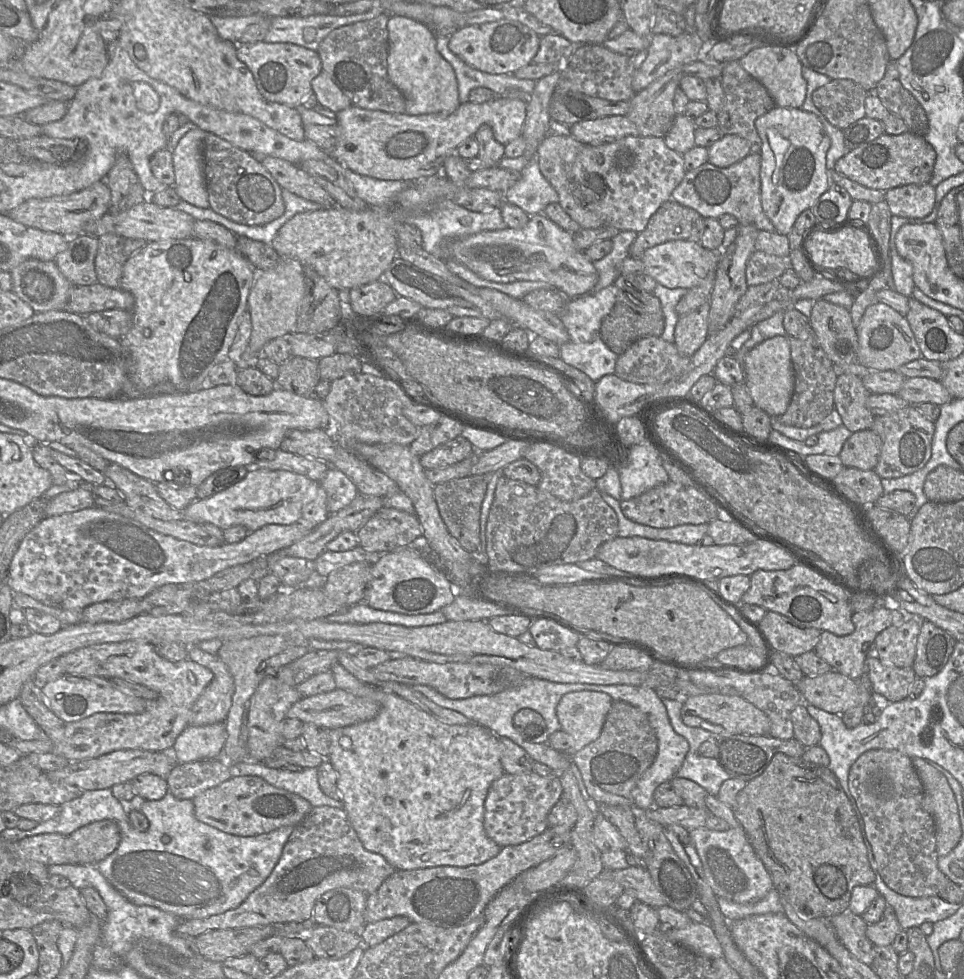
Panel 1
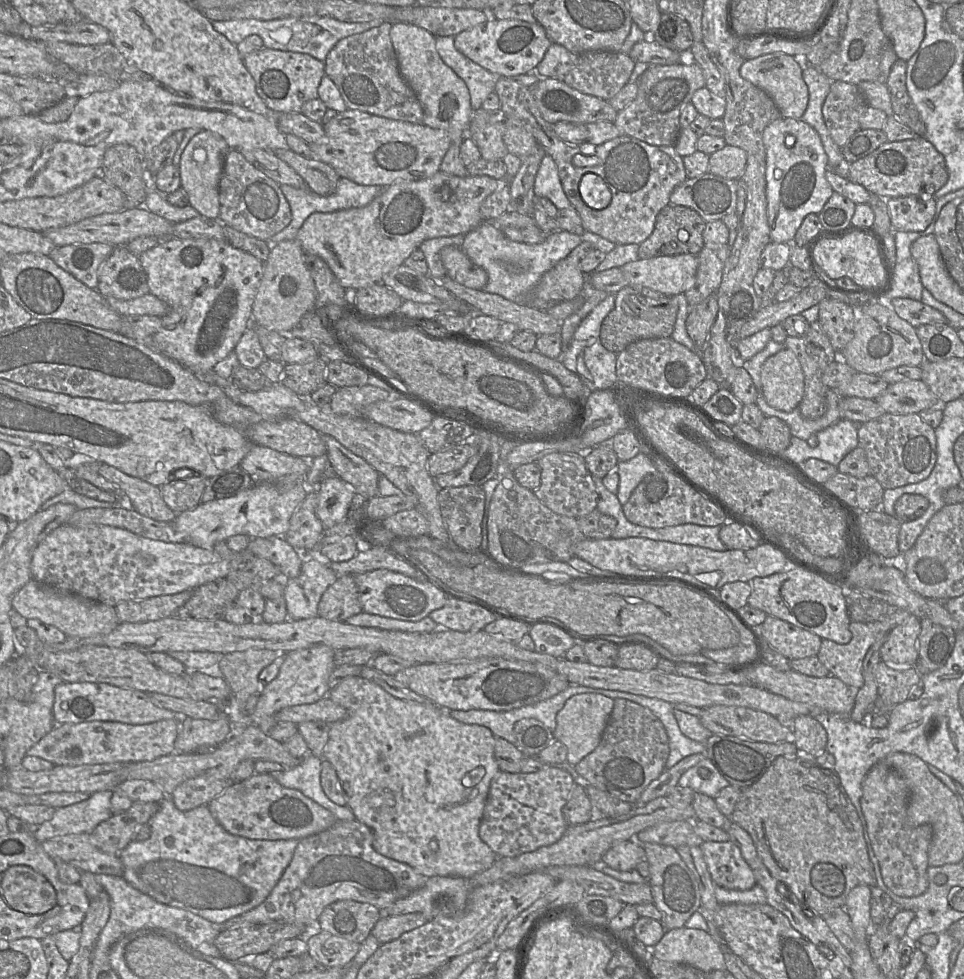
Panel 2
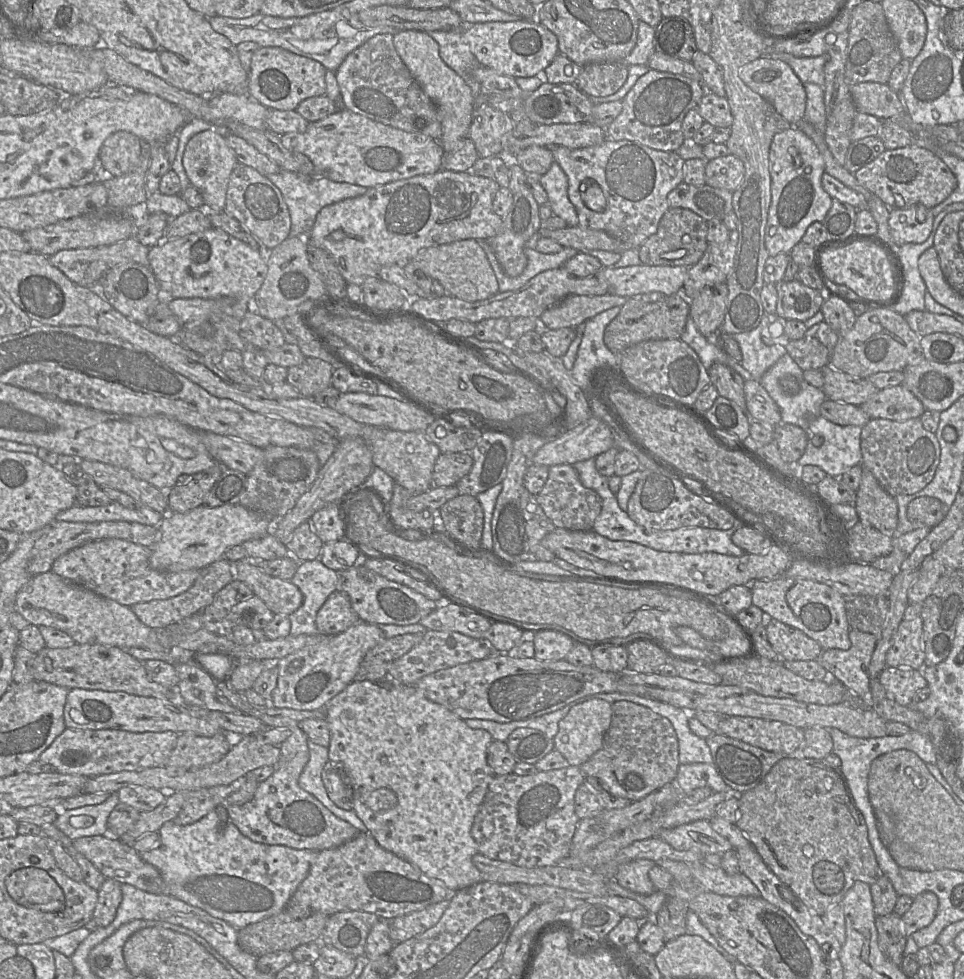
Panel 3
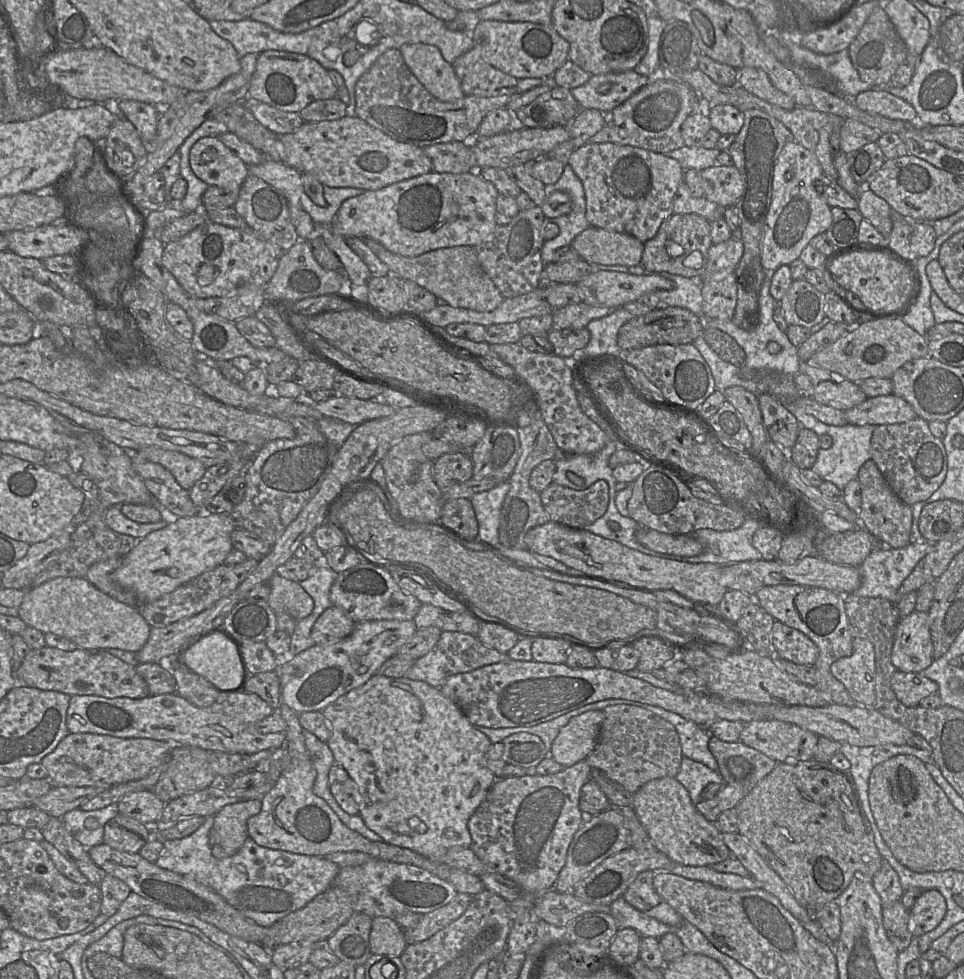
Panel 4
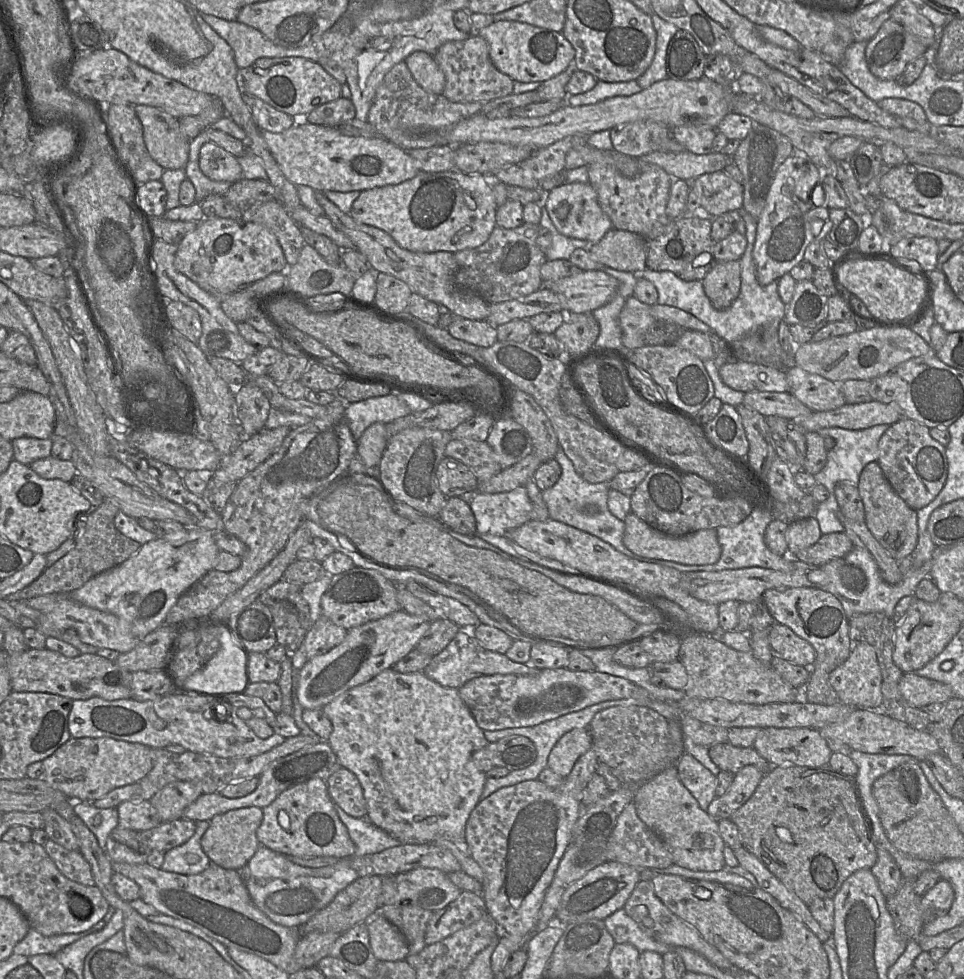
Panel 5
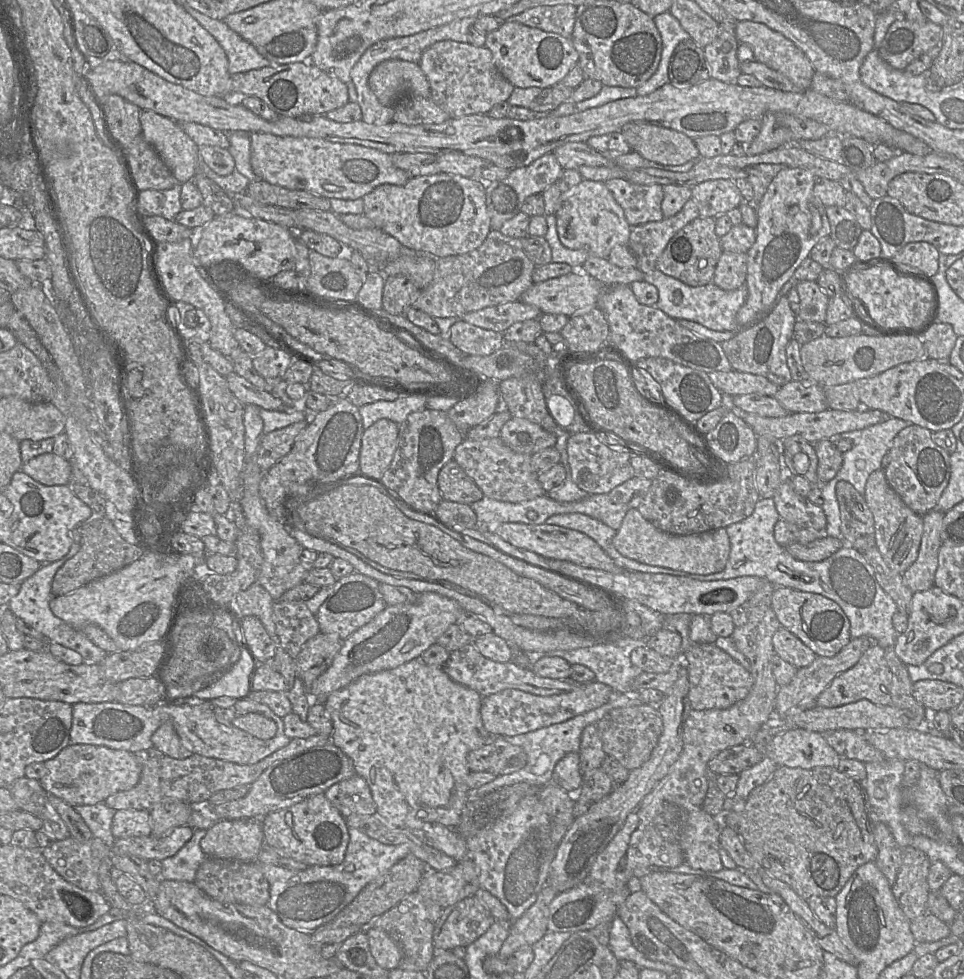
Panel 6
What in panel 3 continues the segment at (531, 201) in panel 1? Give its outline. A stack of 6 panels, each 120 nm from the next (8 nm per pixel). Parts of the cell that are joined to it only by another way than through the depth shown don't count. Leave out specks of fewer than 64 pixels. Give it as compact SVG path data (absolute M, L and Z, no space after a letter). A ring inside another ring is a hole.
M554 161L549 170L539 178L548 195L553 214L562 218L568 227L578 225L577 212L568 198L568 179L559 164Z

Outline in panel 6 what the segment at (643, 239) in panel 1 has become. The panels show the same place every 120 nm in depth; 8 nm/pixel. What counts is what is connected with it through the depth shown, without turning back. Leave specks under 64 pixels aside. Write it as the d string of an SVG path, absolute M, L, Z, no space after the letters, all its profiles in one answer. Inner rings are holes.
M698 217L676 232L657 260L656 270L692 287L712 283L716 265L723 253L715 233L715 219Z

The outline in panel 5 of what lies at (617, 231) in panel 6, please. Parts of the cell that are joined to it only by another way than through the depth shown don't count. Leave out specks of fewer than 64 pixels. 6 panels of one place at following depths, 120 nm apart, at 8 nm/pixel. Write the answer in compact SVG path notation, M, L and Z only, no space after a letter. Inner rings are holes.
M590 183L561 184L549 191L545 205L553 225L566 237L587 240L595 244L613 228L609 217L599 206L597 193Z

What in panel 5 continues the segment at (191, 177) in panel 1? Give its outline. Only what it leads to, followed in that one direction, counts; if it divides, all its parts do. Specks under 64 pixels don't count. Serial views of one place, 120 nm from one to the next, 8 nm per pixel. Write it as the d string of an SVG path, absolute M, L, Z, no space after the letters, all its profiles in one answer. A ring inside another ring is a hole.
M206 142L199 152L199 167L209 179L235 183L243 178L238 159L213 142Z

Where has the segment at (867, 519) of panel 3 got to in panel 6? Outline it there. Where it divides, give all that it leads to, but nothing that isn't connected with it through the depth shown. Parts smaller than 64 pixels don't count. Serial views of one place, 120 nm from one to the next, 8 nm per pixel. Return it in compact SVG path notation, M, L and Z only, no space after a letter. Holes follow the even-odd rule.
M883 469L868 476L863 496L873 515L876 547L886 564L902 574L917 559L923 534L922 516L901 500L887 482Z

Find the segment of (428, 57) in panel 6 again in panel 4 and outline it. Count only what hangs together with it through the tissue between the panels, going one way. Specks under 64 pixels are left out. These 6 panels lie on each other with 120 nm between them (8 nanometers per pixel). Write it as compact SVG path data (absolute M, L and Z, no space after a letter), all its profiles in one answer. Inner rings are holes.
M476 43L452 65L465 96L492 97L518 92L518 80L488 64L483 59L481 46Z

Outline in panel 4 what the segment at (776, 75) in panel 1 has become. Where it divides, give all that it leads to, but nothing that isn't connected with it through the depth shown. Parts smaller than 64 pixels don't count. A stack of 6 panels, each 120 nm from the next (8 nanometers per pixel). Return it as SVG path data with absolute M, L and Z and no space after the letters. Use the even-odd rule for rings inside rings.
M746 67L739 70L738 84L747 92L770 104L787 110L797 107L794 100L774 87L767 74L760 69Z

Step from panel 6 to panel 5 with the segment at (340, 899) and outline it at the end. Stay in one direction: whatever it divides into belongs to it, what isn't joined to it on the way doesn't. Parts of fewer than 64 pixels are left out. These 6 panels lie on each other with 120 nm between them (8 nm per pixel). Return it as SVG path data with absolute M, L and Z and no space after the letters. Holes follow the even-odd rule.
M334 803L335 810L348 829L349 836L356 846L354 855L363 856L382 852L401 845L399 840L371 824L366 818L355 818L345 813ZM261 844L249 862L237 871L241 873L255 906L273 922L289 928L298 928L306 923L340 891L360 878L354 869L340 864L319 868L300 866Z

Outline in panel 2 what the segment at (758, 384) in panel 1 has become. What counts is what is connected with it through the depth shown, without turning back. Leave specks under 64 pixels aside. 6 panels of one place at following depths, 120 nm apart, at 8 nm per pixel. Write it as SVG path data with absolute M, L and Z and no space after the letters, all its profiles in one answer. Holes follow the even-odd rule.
M784 347L766 359L760 372L766 403L783 412L798 407L804 394L804 374L795 354Z

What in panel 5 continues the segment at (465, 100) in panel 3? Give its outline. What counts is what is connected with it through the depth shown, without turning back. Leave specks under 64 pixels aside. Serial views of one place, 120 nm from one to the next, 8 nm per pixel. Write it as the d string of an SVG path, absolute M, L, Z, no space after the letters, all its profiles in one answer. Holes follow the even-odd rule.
M415 51L404 61L416 82L426 91L442 94L445 88L445 75L434 56L425 51Z

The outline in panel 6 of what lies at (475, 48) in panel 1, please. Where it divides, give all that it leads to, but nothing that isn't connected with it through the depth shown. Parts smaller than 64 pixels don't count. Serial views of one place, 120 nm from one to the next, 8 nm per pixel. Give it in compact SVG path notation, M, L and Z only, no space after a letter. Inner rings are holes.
M511 19L486 34L485 46L491 50L494 63L500 73L514 87L519 88L553 87L559 84L579 61L579 53L570 38Z

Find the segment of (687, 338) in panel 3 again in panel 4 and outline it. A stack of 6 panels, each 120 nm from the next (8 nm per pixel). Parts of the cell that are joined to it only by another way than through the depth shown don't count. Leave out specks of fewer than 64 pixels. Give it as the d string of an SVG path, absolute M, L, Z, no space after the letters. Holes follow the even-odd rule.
M702 335L698 336L692 343L708 364L716 390L724 392L725 389L731 386L741 386L753 393L768 392L768 383L759 383L756 380L741 378L739 367L722 360L711 349Z

